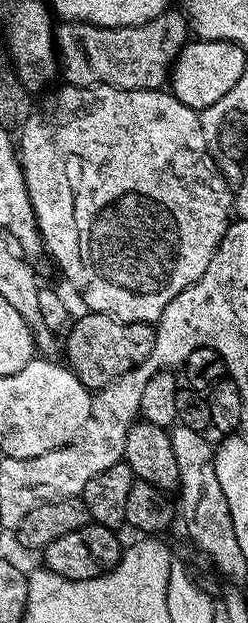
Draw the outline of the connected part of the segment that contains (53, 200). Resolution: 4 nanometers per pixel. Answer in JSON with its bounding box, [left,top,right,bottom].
[16,84,232,323]

